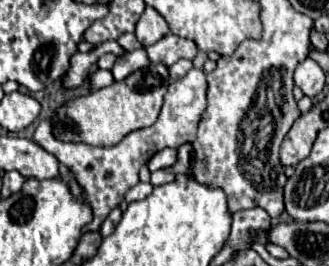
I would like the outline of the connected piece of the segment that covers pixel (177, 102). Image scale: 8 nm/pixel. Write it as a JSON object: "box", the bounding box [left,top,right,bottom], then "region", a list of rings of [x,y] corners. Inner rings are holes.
{"box":[34,68,206,230],"region":[[[192,68],[186,76],[172,82],[164,96],[162,112],[156,120],[156,126],[140,128],[124,136],[112,148],[104,146],[88,146],[82,142],[60,142],[56,134],[52,134],[52,118],[42,120],[34,132],[34,142],[40,144],[44,150],[52,152],[60,164],[66,164],[74,178],[78,180],[86,204],[92,208],[92,222],[84,226],[84,230],[98,230],[110,210],[114,210],[126,196],[126,192],[138,184],[138,170],[152,158],[154,152],[164,148],[178,148],[184,142],[192,142],[196,138],[201,114],[206,109],[206,74],[203,70]]]}

